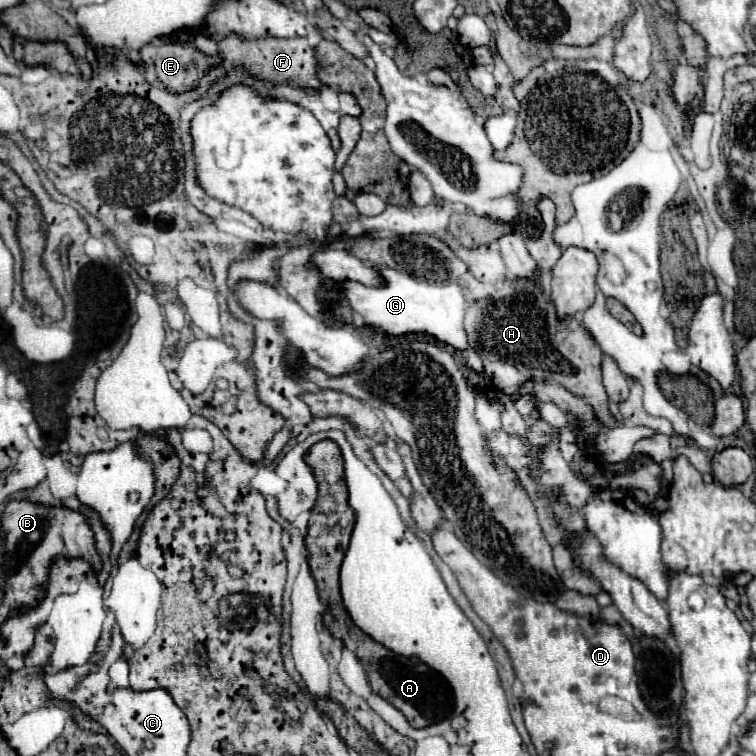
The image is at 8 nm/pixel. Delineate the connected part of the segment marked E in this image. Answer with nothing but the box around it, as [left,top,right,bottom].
[140,43,222,93]

